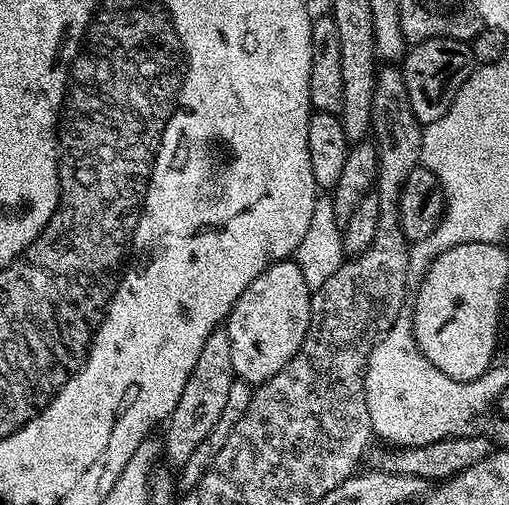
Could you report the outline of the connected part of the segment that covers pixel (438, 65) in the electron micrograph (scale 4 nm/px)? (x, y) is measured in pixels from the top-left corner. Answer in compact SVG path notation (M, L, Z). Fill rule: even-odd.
M430 37L424 41L414 42L406 50L401 68L413 115L420 125L425 126L441 119L441 115L449 111L457 91L461 91L476 64L471 46L466 40L458 37Z

